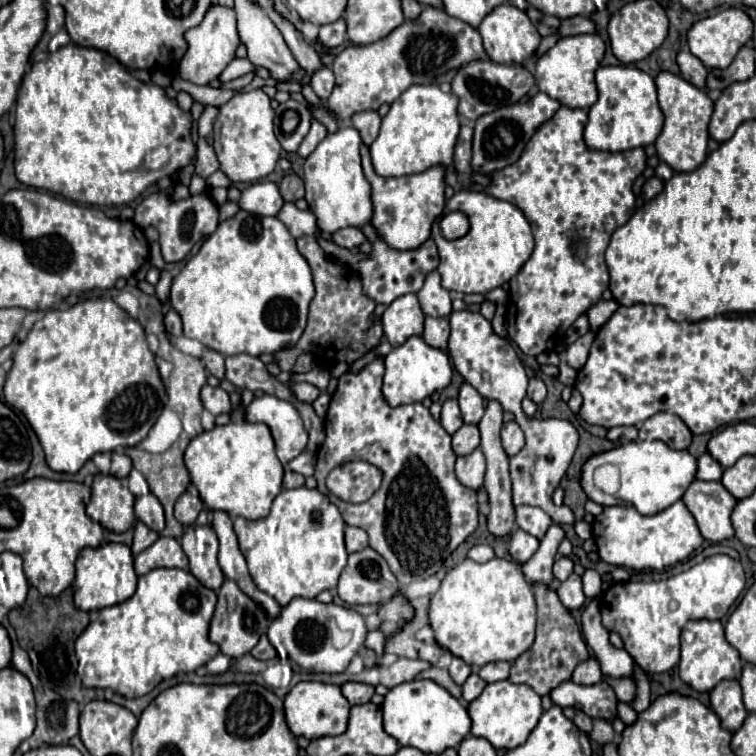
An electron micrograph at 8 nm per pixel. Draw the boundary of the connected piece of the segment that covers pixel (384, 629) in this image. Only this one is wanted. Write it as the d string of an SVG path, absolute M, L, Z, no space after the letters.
M395 593L391 599L387 599L385 603L379 603L377 615L381 617L381 625L379 631L385 635L385 639L391 639L393 635L397 635L409 621L413 621L413 605L409 603L407 597L403 597L401 593Z

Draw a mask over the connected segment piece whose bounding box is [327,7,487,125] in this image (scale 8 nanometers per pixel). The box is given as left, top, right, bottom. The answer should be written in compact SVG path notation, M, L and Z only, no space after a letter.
M423 7L419 19L405 21L387 37L371 45L347 47L335 57L331 65L335 87L327 99L327 107L337 117L339 125L351 125L355 113L377 111L383 103L391 105L407 87L417 83L427 85L437 75L459 69L473 59L487 59L479 31L441 9Z

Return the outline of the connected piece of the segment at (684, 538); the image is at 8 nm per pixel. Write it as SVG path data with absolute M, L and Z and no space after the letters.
M683 501L673 503L665 511L645 517L631 505L605 507L601 515L593 521L593 539L599 549L599 557L605 563L617 567L631 567L635 571L643 569L665 569L673 563L687 559L697 547L701 547L703 537L697 529L693 515Z

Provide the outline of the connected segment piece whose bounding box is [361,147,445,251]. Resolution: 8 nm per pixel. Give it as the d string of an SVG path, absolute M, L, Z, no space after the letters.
M361 147L363 173L373 187L373 219L371 223L377 227L379 235L397 249L419 247L431 235L433 221L443 213L445 207L445 167L437 165L417 175L403 177L381 177L373 171L369 151Z

